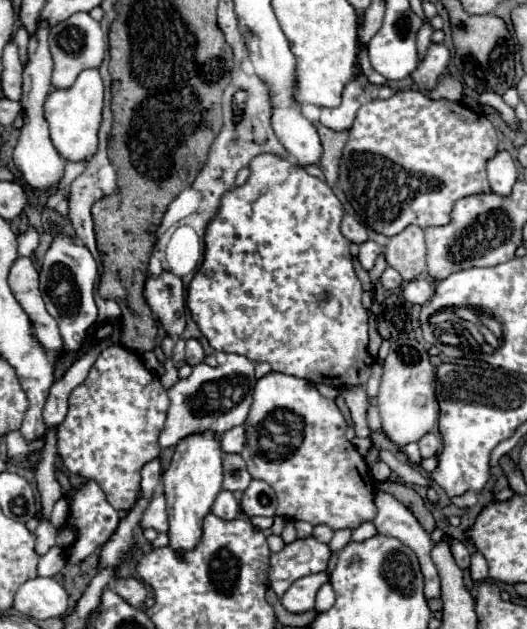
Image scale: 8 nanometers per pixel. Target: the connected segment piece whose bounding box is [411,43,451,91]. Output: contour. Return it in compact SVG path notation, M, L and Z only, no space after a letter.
M431 43L427 47L425 57L419 61L417 69L411 73L415 85L419 85L421 91L431 91L433 85L437 85L439 77L447 73L449 63L449 49L443 43Z

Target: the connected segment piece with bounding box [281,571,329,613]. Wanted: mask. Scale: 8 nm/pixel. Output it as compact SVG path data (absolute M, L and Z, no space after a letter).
M329 571L317 573L317 577L303 577L297 579L281 597L283 607L289 613L305 613L315 607L315 593L323 583L329 581Z

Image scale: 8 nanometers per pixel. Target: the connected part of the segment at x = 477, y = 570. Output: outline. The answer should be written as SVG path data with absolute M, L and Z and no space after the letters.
M475 551L471 555L471 567L469 569L471 569L471 579L473 581L483 581L487 577L487 561L479 551Z

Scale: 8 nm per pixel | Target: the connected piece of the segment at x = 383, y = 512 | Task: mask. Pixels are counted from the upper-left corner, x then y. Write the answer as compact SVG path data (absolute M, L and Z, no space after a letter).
M377 491L375 493L375 505L377 505L377 517L373 519L377 531L387 537L395 537L407 547L411 547L421 563L421 571L425 575L425 597L433 599L439 597L439 575L431 561L431 549L433 541L429 533L419 525L419 521L401 505L393 495Z

